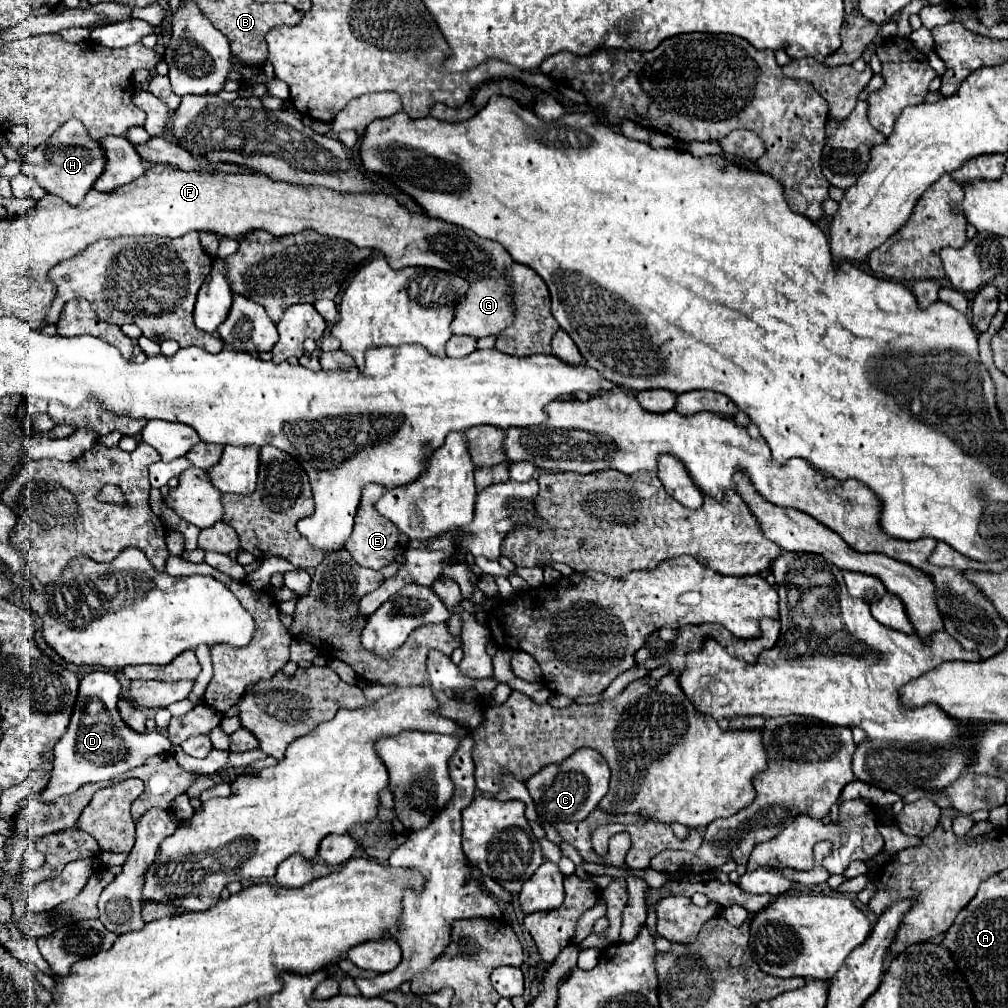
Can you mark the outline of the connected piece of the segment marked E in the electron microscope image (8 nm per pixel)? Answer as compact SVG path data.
M365 485L361 489L361 503L355 515L355 525L353 525L353 533L349 537L349 541L345 543L345 549L351 553L353 561L357 561L363 567L369 569L381 569L385 565L389 565L391 561L395 561L395 557L399 553L405 553L407 545L409 545L409 537L405 537L403 533L399 533L395 529L395 525L391 525L391 521L387 521L385 517L379 517L379 513L375 513L373 503L385 493L385 489L381 485Z

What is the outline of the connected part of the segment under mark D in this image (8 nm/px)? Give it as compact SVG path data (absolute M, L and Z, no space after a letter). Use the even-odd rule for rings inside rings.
M91 671L81 679L71 723L55 745L55 767L47 789L41 793L43 801L53 801L55 797L75 793L75 789L85 783L113 779L133 767L143 765L147 757L167 753L171 749L171 741L159 731L135 733L123 725L117 711L119 695L121 687L111 671Z

